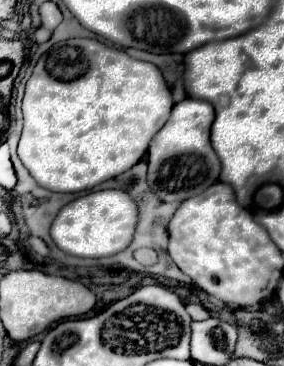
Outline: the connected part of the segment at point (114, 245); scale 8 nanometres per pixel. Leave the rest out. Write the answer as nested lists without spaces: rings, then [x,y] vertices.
[[[97,190],[73,200],[57,214],[51,226],[51,238],[63,252],[73,256],[81,258],[113,256],[131,244],[137,220],[139,220],[137,204],[125,190]]]

